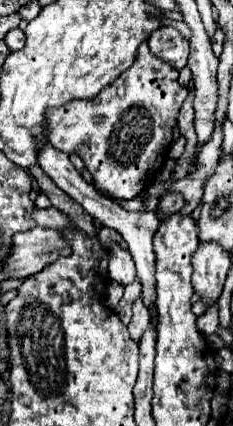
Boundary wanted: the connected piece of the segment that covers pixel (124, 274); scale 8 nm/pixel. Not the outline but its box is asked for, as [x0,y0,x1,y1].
[109,242,135,284]

